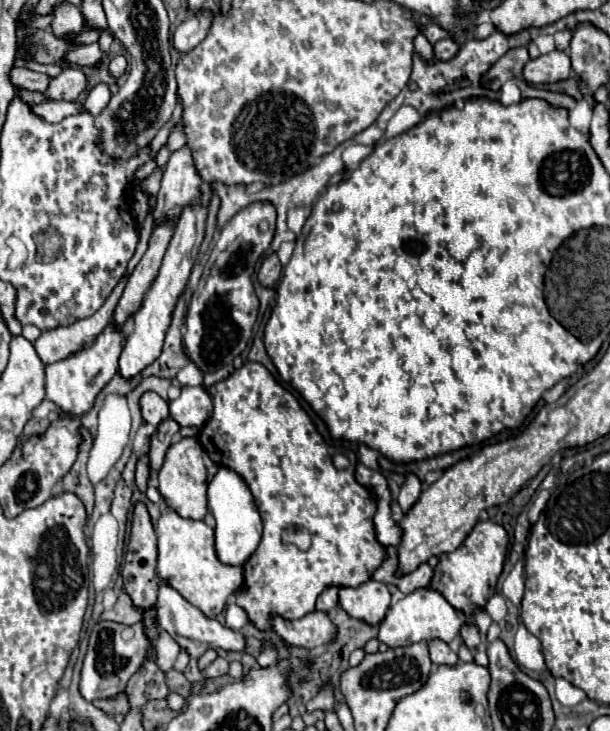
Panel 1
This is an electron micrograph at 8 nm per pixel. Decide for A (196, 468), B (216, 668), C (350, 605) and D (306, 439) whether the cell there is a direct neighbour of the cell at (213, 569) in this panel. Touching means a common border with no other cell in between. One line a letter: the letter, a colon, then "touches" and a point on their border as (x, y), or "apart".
A: touches (184, 517)
B: apart
C: apart
D: touches (242, 583)

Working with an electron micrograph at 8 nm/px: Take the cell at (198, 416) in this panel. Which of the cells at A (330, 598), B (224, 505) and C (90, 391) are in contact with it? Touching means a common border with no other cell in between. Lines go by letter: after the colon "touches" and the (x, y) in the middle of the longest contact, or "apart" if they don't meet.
A: apart
B: apart
C: apart

